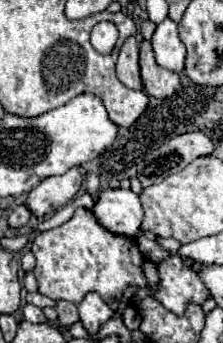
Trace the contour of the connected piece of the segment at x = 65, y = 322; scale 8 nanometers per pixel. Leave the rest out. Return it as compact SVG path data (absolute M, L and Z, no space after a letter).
M57 301L57 313L59 313L59 325L61 327L71 327L75 321L79 321L77 305L69 301Z

